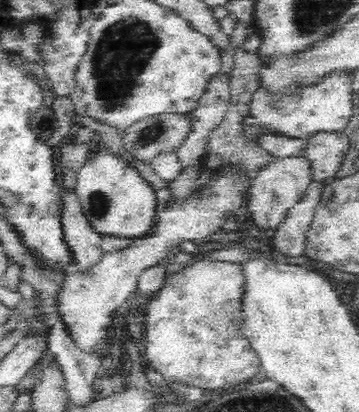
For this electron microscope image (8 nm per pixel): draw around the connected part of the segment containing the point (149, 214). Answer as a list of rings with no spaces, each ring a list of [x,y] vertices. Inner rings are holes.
[[[104,149],[77,173],[78,182],[73,194],[81,205],[83,216],[97,234],[102,238],[132,240],[149,235],[155,217],[155,194],[134,167],[127,166],[124,159]]]

